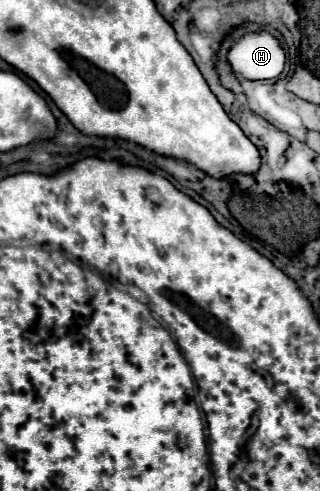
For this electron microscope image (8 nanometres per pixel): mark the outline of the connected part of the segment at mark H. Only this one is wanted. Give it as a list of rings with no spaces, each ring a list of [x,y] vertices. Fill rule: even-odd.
[[[244,31],[228,49],[228,65],[244,81],[276,81],[286,63],[284,43],[270,31]]]

